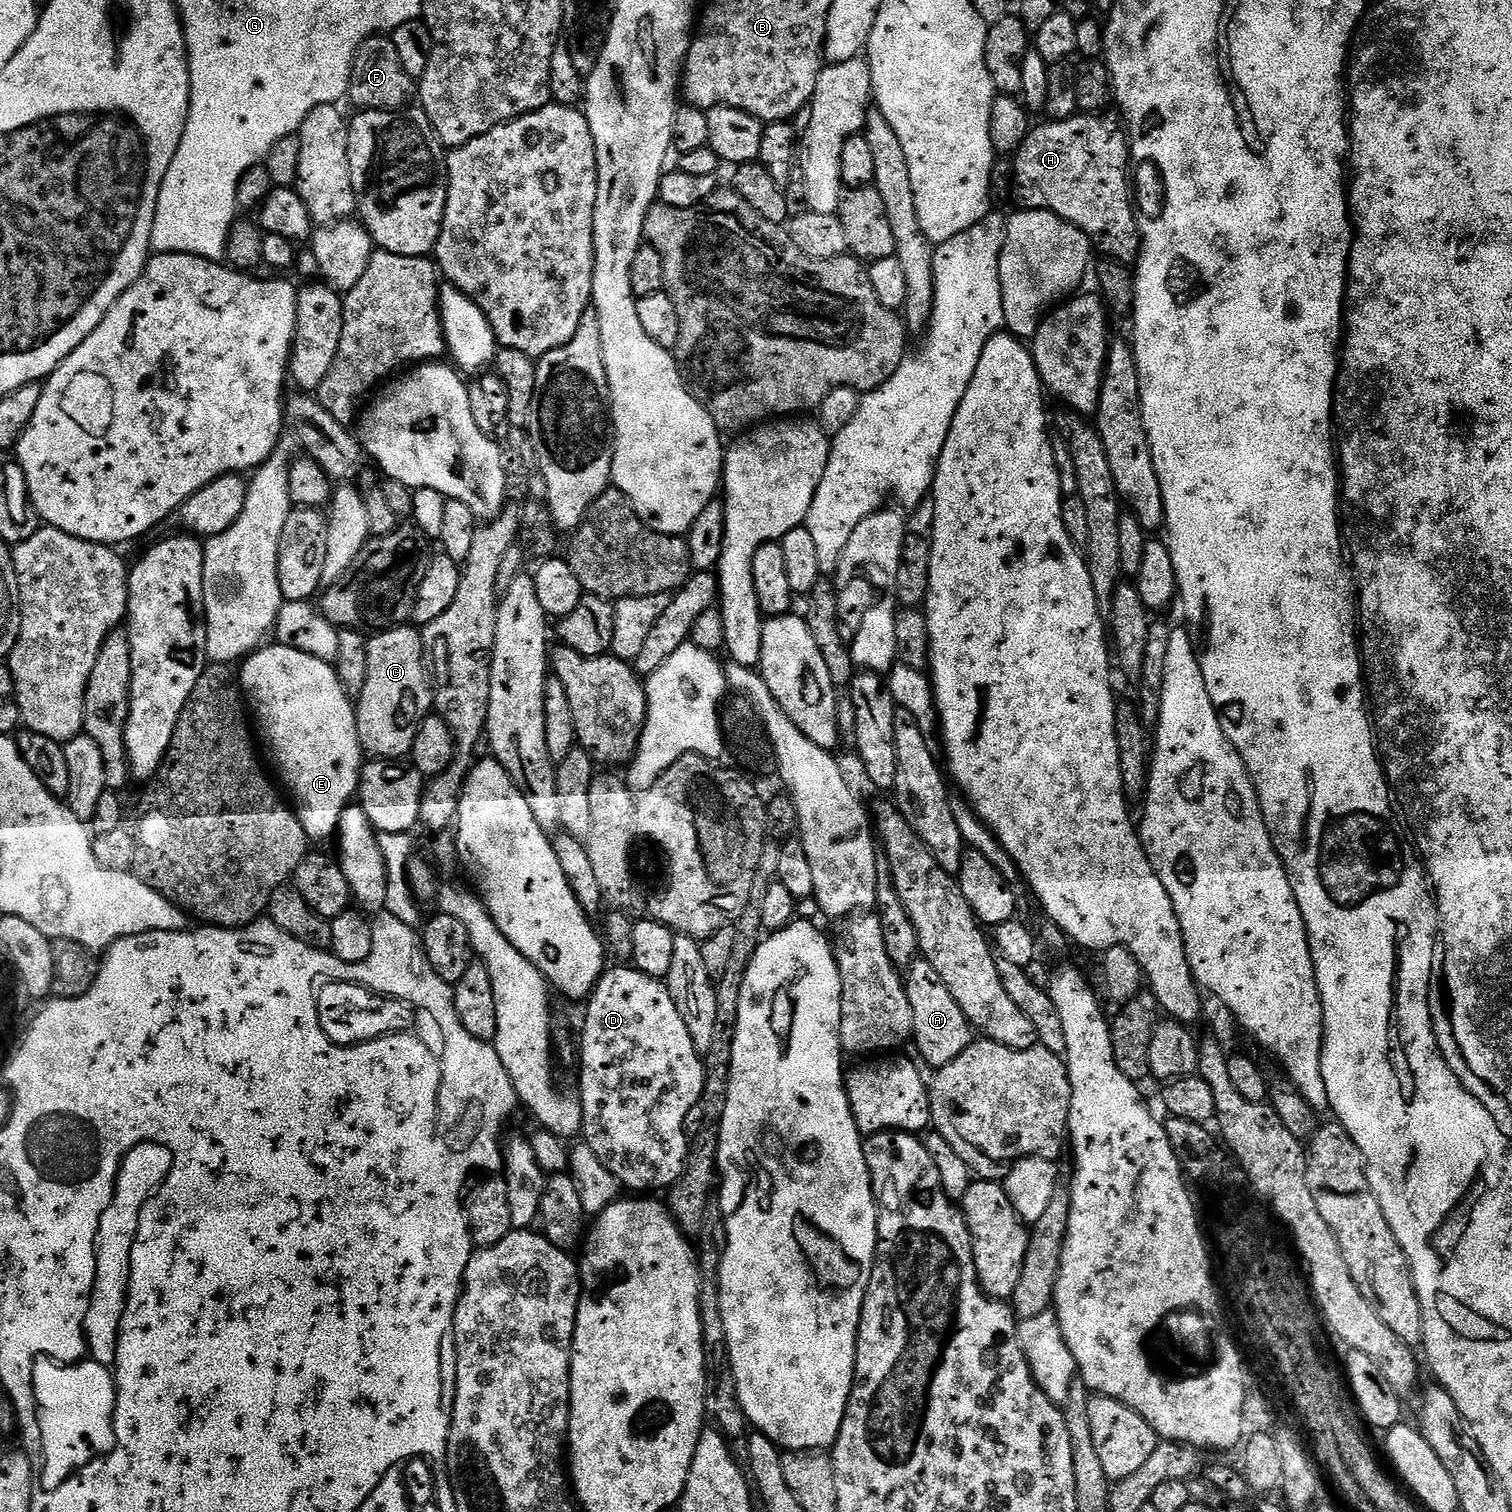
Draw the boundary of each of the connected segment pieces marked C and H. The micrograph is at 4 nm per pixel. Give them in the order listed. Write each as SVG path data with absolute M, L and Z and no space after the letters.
M401 626L380 630L369 639L366 686L362 686L362 694L355 701L354 707L360 747L369 757L394 760L407 757L411 753L414 738L422 722L434 708L434 685L426 667L424 637L415 627Z
M1077 114L1068 120L1037 123L1016 151L1012 195L1021 209L1053 212L1058 218L1078 226L1078 230L1088 235L1088 241L1101 257L1131 265L1140 254L1142 224L1136 221L1136 212L1132 209L1134 188L1130 183L1130 140L1125 125L1117 117L1116 121L1108 115Z

